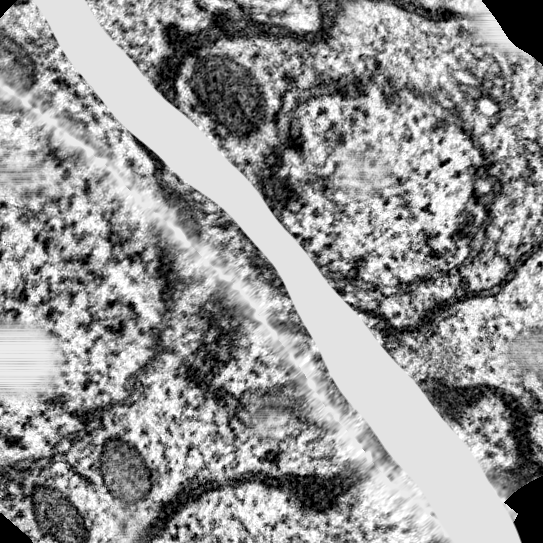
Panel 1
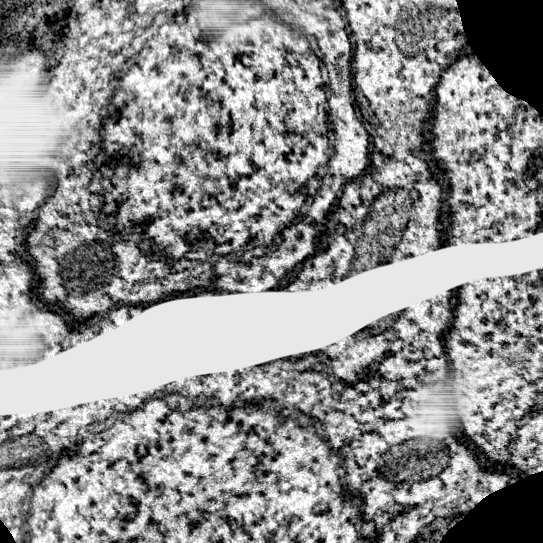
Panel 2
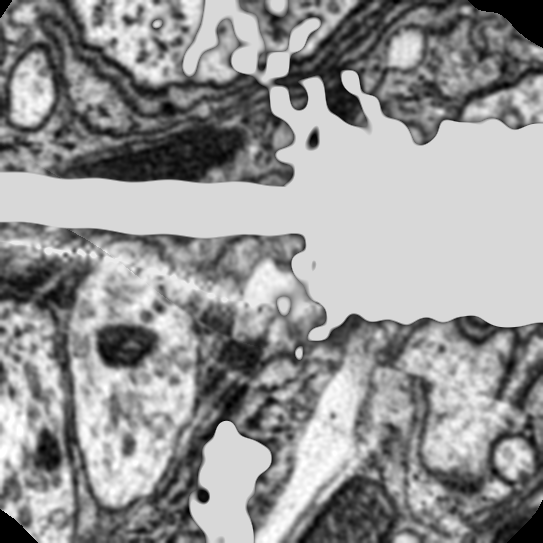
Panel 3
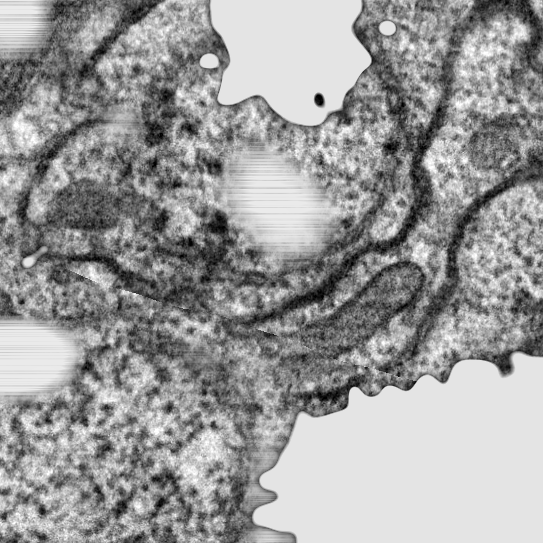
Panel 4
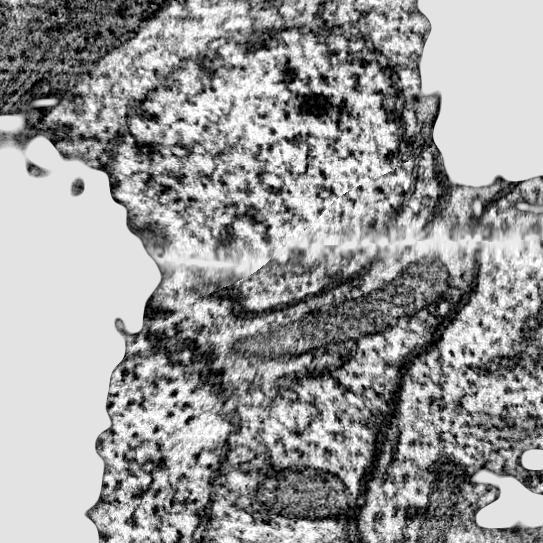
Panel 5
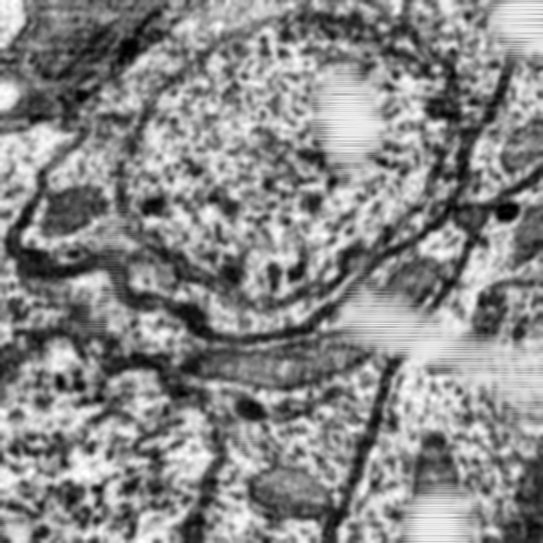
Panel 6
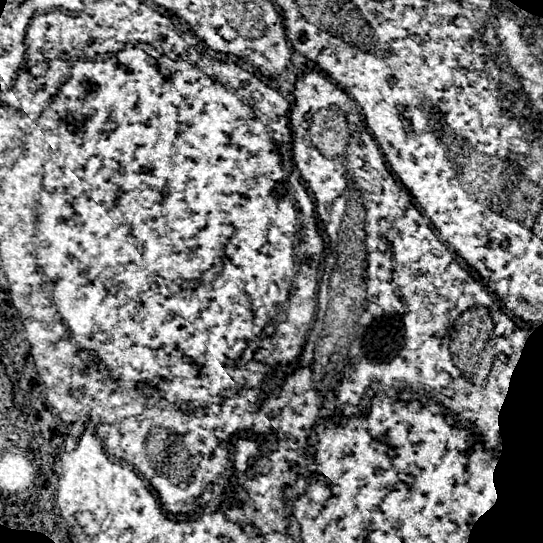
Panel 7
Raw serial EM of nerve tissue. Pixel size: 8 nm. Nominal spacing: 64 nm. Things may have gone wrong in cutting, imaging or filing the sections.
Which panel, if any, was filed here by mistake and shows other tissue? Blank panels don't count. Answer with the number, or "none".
3

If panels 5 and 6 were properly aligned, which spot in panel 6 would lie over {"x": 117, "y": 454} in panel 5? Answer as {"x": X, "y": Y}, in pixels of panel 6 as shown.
{"x": 96, "y": 469}

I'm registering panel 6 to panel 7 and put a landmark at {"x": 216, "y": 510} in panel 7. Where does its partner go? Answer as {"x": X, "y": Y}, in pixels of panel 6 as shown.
{"x": 23, "y": 278}

